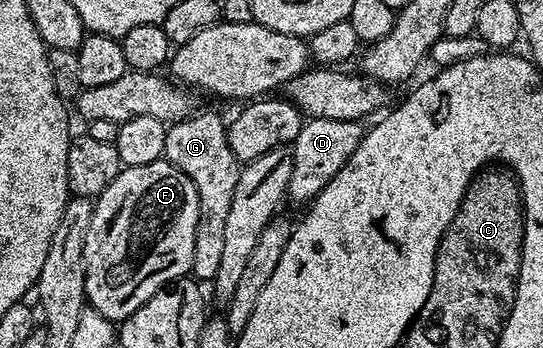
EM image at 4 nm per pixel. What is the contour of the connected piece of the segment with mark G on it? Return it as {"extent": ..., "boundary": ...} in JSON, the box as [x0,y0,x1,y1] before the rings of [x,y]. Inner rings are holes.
{"extent":[164,111,242,281],"boundary":[[[213,111],[193,113],[177,120],[165,132],[164,158],[180,169],[191,185],[195,185],[195,193],[199,197],[199,221],[195,225],[195,253],[189,269],[194,280],[211,281],[215,273],[219,273],[225,223],[242,168],[235,153],[231,153],[226,120],[221,120]]]}

